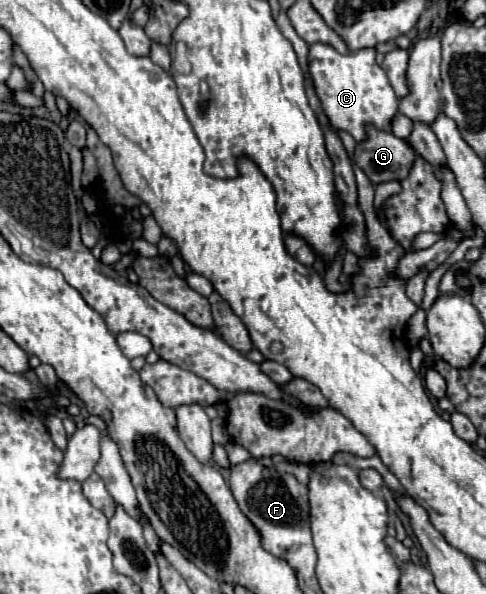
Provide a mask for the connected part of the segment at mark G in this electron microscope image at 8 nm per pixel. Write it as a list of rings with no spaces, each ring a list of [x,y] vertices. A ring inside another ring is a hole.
[[[368,125],[366,133],[368,139],[356,147],[354,159],[372,185],[406,179],[416,159],[414,149],[390,131],[378,131]]]

